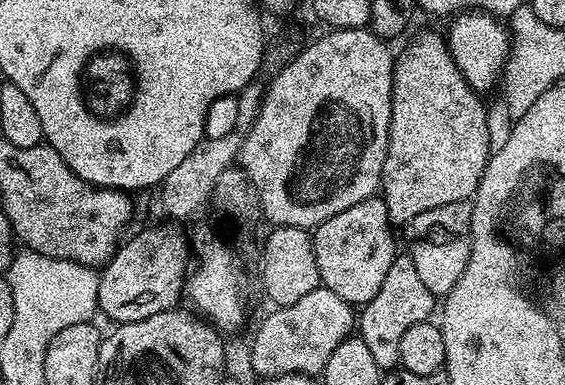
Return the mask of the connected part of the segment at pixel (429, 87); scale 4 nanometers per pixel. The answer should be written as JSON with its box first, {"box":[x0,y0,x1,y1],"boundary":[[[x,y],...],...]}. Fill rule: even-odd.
{"box":[380,30,492,224],"boundary":[[[426,30],[407,44],[402,55],[397,55],[392,84],[390,135],[380,187],[380,197],[388,208],[391,223],[405,224],[412,220],[412,216],[420,216],[432,208],[473,199],[492,153],[490,118],[478,98],[481,98],[479,91],[473,90],[460,68],[456,68],[456,60],[452,60],[452,52],[441,33]]]}

